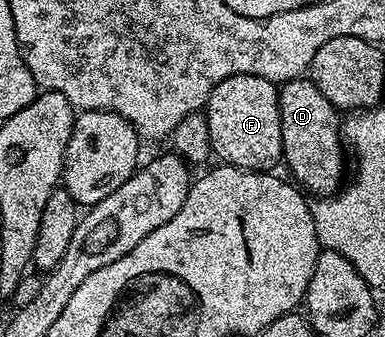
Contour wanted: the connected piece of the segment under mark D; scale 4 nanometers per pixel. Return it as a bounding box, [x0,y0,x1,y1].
[278,76,348,196]

